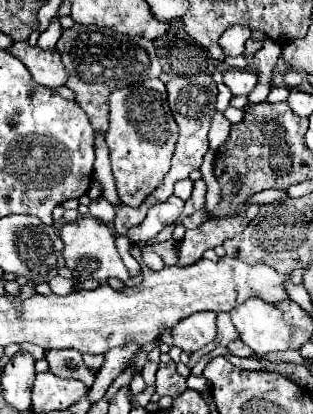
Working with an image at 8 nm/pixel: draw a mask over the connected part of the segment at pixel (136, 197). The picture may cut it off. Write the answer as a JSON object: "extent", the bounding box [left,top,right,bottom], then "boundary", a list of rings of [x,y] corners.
{"extent":[105,78,179,208],"boundary":[[[159,78],[113,90],[109,96],[109,106],[111,114],[105,140],[109,146],[109,158],[119,200],[127,206],[137,208],[167,174],[179,130],[167,106],[165,84]]]}

